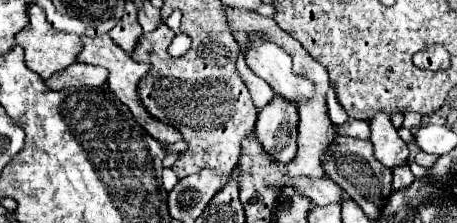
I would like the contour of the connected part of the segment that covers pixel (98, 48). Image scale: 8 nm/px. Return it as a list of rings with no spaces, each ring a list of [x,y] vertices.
[[[100,35],[100,37],[84,37],[82,39],[84,41],[84,49],[80,51],[80,57],[78,57],[78,61],[82,61],[82,63],[90,63],[90,65],[100,65],[100,67],[106,67],[108,69],[108,73],[110,73],[110,91],[120,99],[120,101],[124,101],[124,105],[128,105],[130,107],[130,111],[132,111],[132,115],[136,117],[136,121],[140,123],[140,125],[144,125],[144,129],[148,129],[148,133],[152,133],[152,137],[156,137],[158,141],[168,141],[168,143],[176,143],[176,141],[180,141],[182,139],[182,133],[178,131],[178,129],[174,129],[172,125],[168,125],[168,123],[162,123],[162,121],[158,121],[156,117],[152,117],[148,111],[146,111],[146,107],[142,105],[142,101],[140,101],[140,97],[138,97],[138,85],[140,85],[140,81],[142,81],[142,77],[150,71],[148,69],[148,65],[146,63],[136,63],[130,55],[126,55],[108,35]]]

